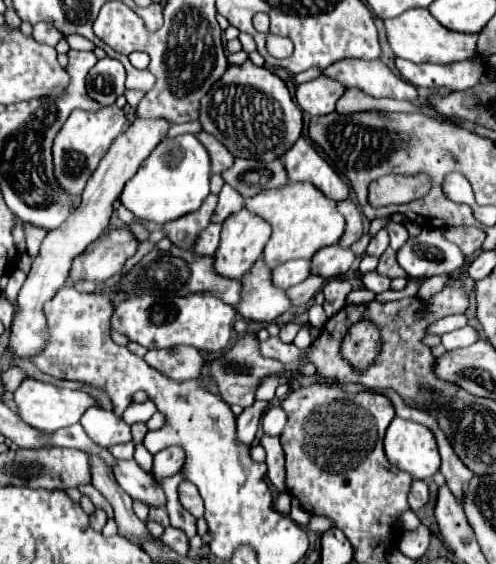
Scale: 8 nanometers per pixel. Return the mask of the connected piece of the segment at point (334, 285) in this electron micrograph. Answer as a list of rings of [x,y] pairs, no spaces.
[[[331,279],[325,283],[325,287],[323,287],[323,295],[325,295],[323,309],[325,309],[327,317],[335,315],[335,311],[339,311],[345,305],[345,299],[349,293],[351,293],[351,283],[347,279]]]

